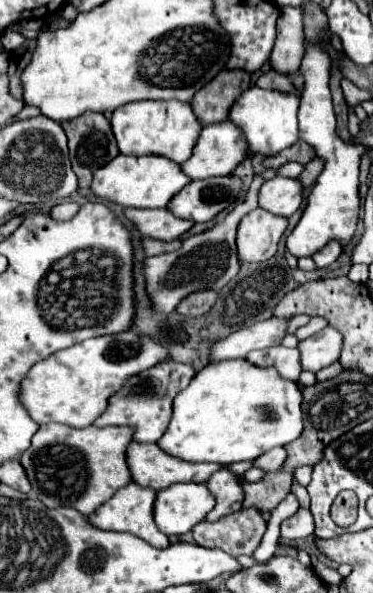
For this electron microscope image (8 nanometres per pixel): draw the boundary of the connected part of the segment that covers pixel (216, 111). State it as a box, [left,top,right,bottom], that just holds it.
[190,69,252,125]

